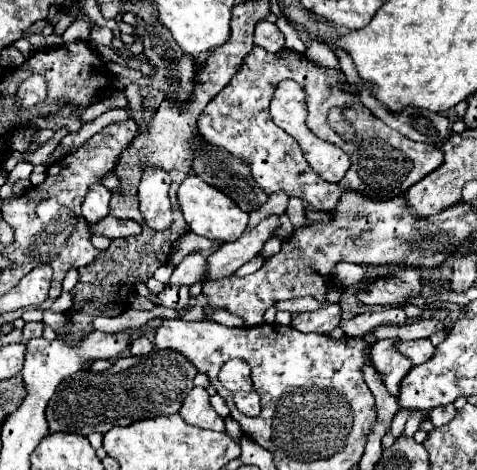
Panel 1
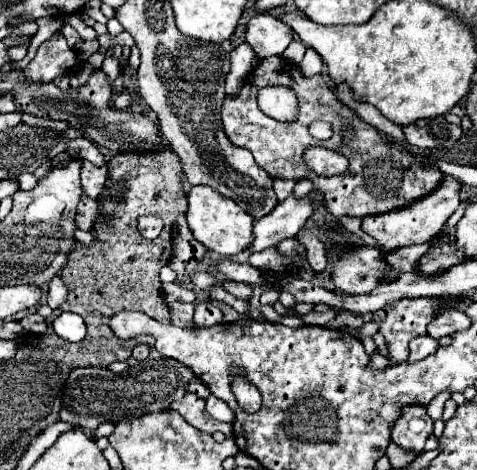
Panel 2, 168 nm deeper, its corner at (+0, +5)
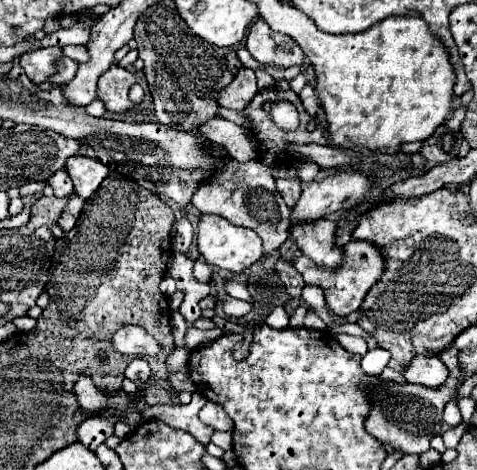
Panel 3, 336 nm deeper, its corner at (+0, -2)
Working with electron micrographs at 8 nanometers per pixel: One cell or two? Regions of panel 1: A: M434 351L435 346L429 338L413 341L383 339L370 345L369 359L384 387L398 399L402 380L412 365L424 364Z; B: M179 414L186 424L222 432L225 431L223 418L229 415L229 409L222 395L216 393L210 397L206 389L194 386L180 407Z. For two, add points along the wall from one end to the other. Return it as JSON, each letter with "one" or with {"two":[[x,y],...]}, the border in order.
{"A":{"two":[[396,340],[394,346],[412,364]]},"B":{"two":[[210,397],[209,404],[222,419]]}}

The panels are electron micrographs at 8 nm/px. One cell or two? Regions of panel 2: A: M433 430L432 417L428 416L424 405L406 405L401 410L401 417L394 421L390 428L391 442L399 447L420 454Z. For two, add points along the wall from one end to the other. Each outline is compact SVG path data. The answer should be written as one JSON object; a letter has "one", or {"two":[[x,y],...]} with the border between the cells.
{"A":"one"}

